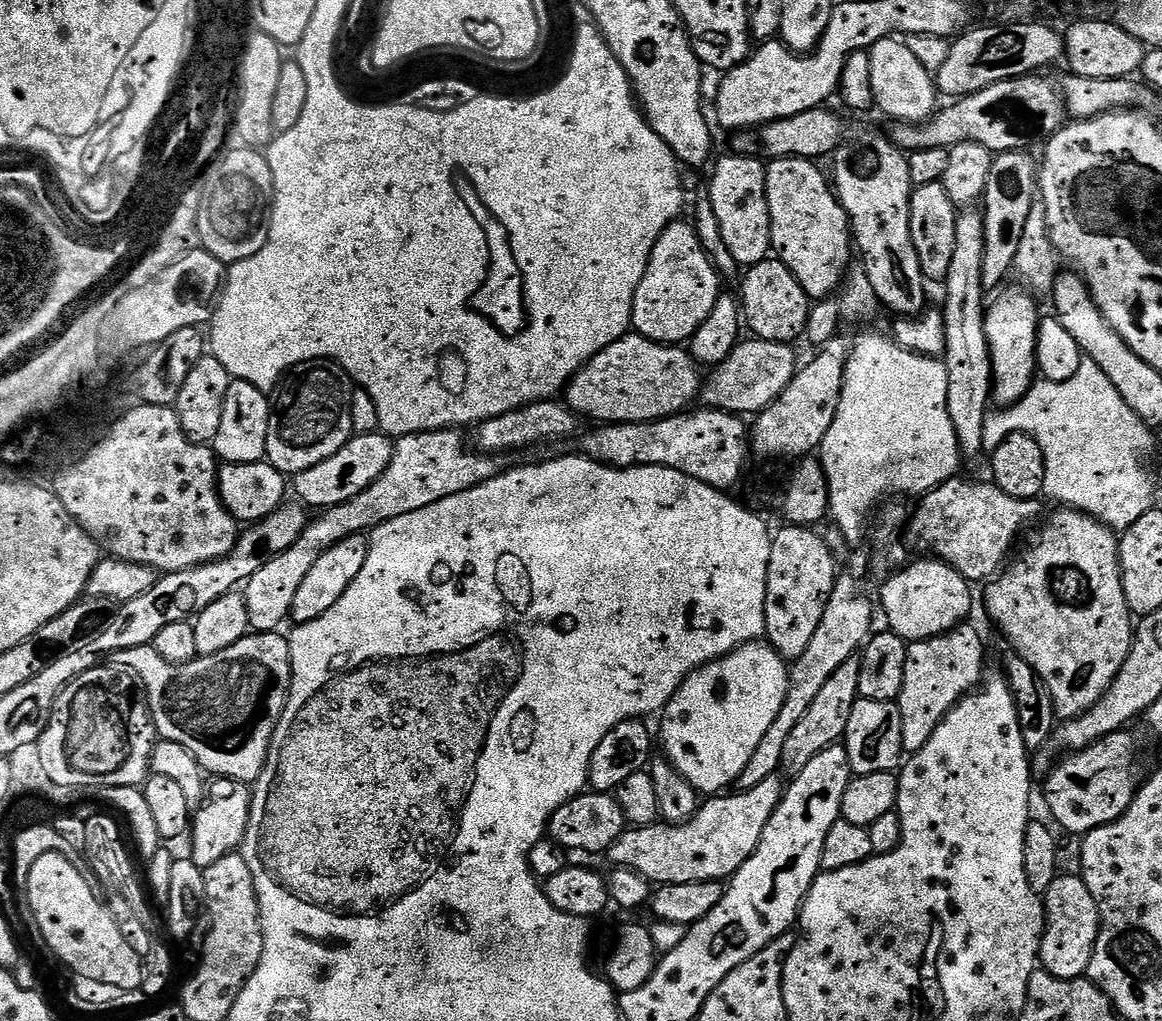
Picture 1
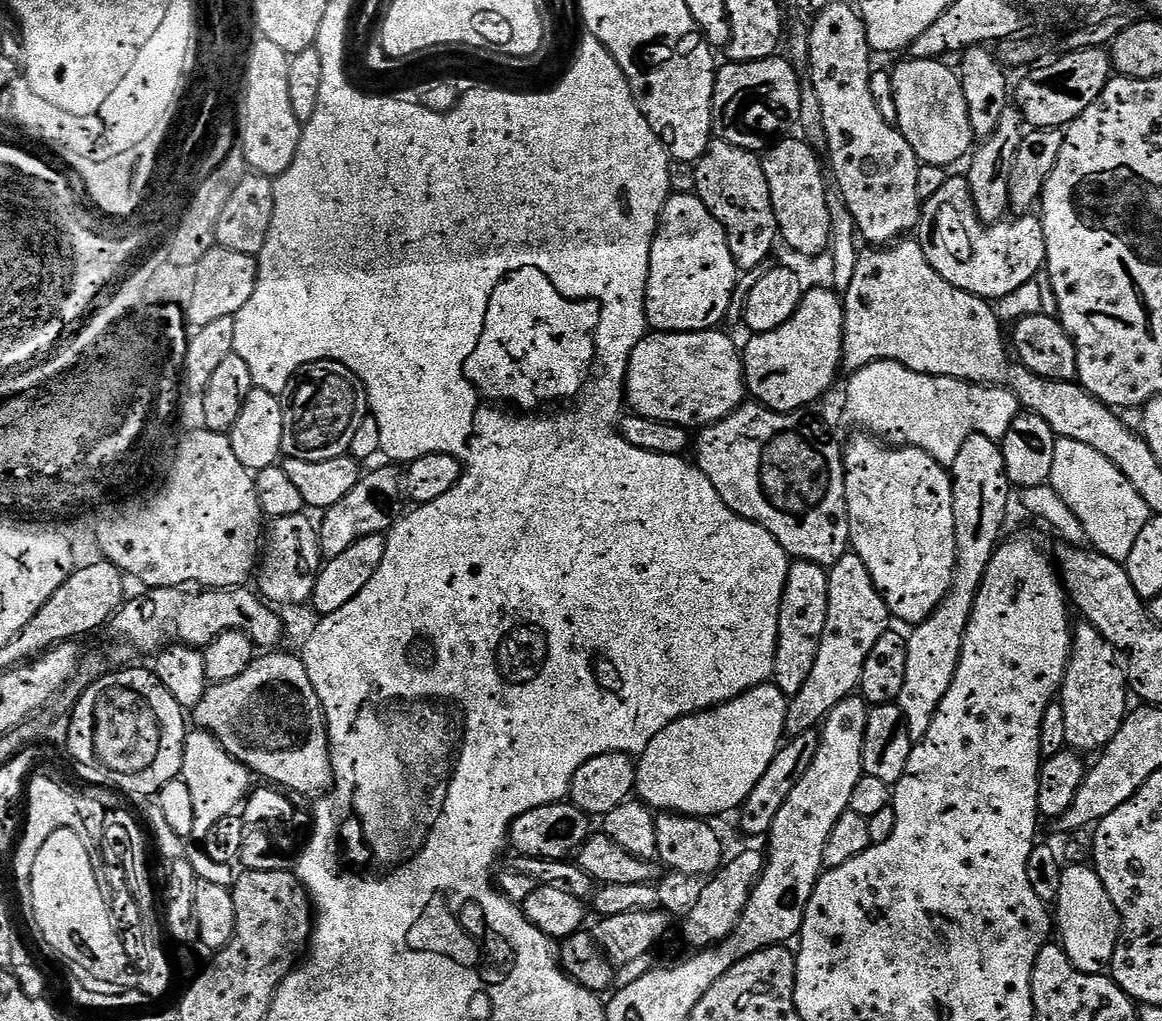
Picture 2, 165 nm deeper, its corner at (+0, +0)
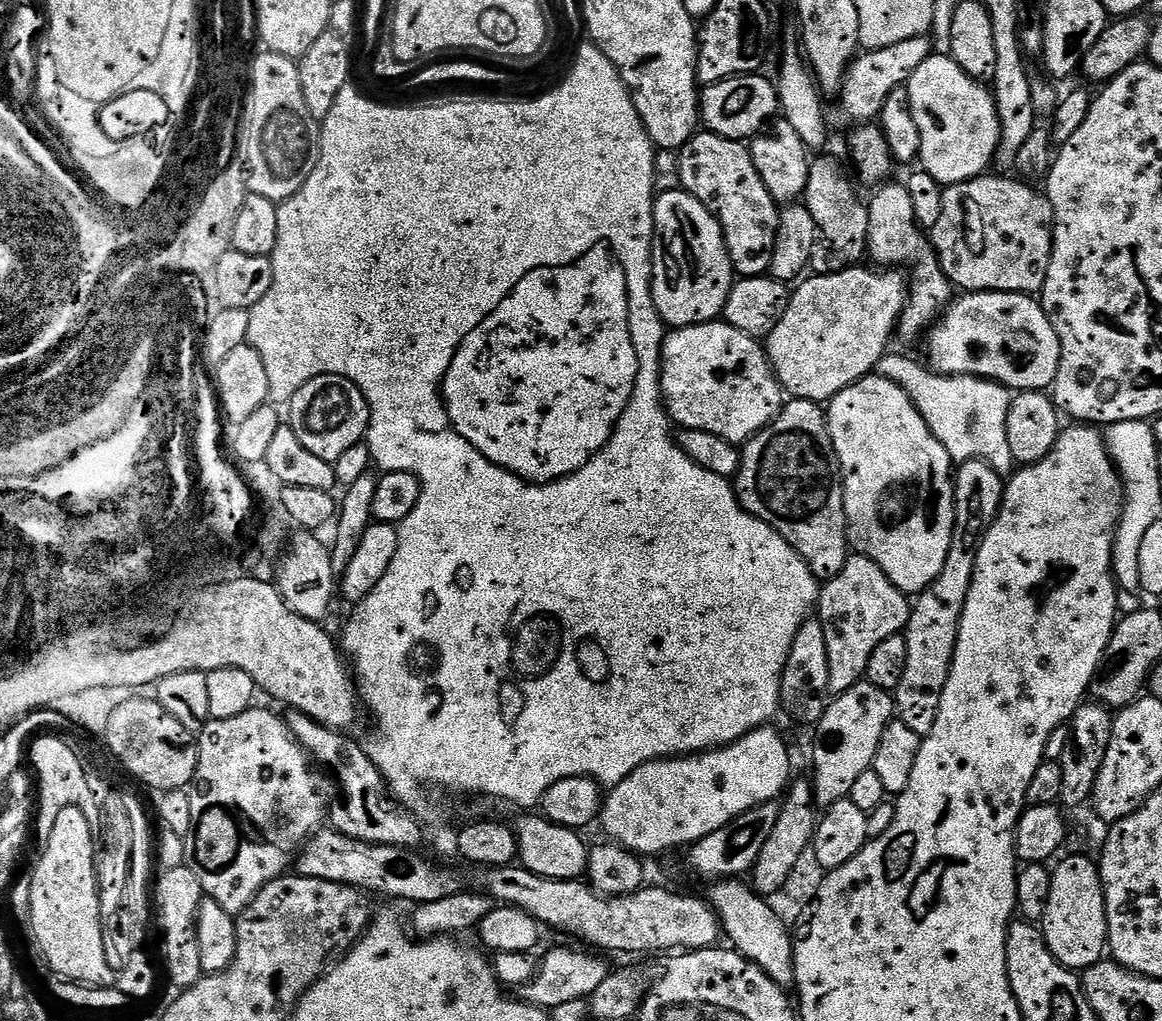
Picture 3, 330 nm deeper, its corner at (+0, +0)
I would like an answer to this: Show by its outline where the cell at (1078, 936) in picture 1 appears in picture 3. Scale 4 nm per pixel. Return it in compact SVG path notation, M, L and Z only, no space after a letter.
M1065 855L1065 860L1061 862L1057 868L1051 869L1052 881L1050 882L1050 902L1046 902L1046 914L1042 921L1042 931L1044 933L1044 941L1046 946L1054 954L1054 958L1063 968L1073 970L1083 970L1094 966L1099 960L1105 959L1106 949L1108 947L1108 923L1106 922L1106 902L1104 901L1104 883L1100 880L1100 870L1095 859L1088 860L1087 855Z

